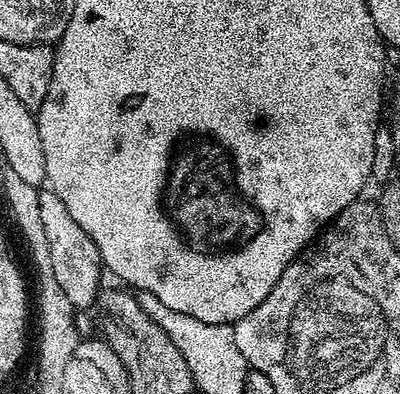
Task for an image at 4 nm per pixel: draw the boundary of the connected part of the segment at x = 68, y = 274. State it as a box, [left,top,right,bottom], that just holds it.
[39,188,104,311]

